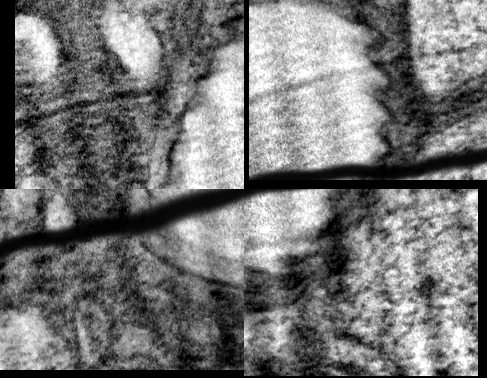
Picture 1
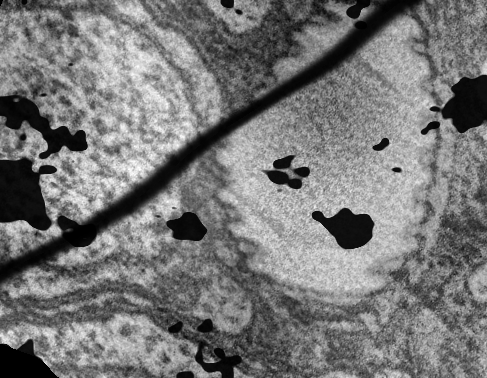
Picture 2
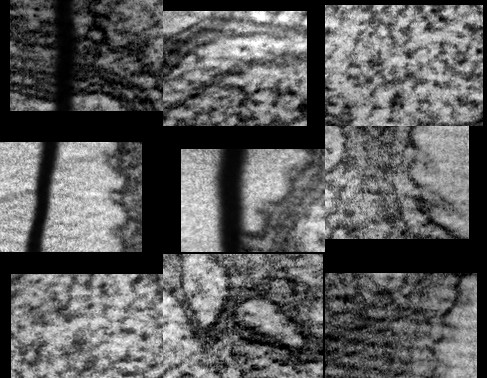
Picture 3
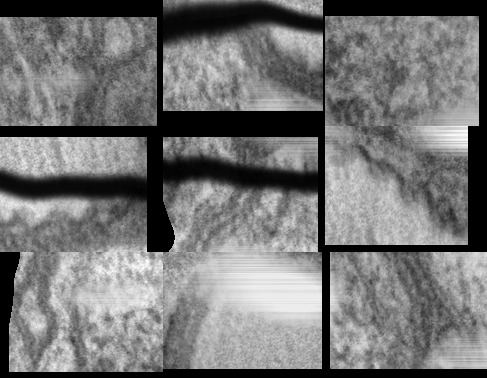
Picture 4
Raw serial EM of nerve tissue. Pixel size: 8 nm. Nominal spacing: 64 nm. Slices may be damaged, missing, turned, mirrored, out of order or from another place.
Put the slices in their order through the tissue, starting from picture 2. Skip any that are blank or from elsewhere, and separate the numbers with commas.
2, 1, 4, 3

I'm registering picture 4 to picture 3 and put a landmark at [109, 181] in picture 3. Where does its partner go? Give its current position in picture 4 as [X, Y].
[66, 213]

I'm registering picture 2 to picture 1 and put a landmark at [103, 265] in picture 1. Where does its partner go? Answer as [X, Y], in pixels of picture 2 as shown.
[408, 322]

